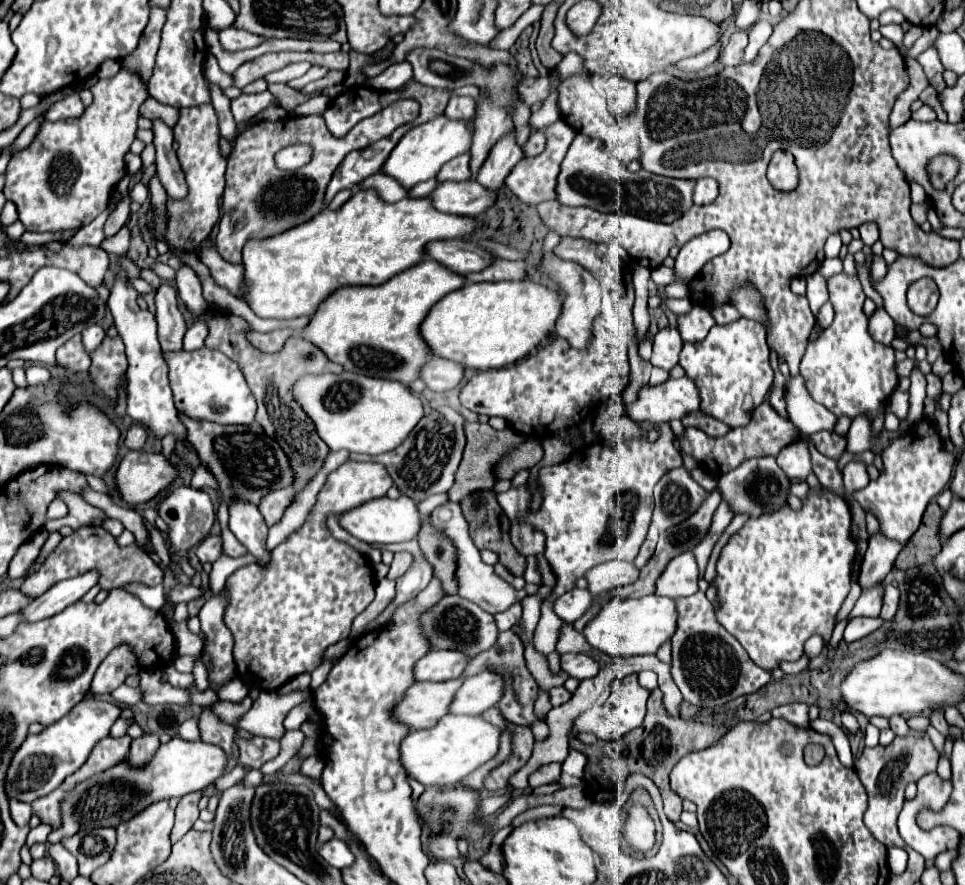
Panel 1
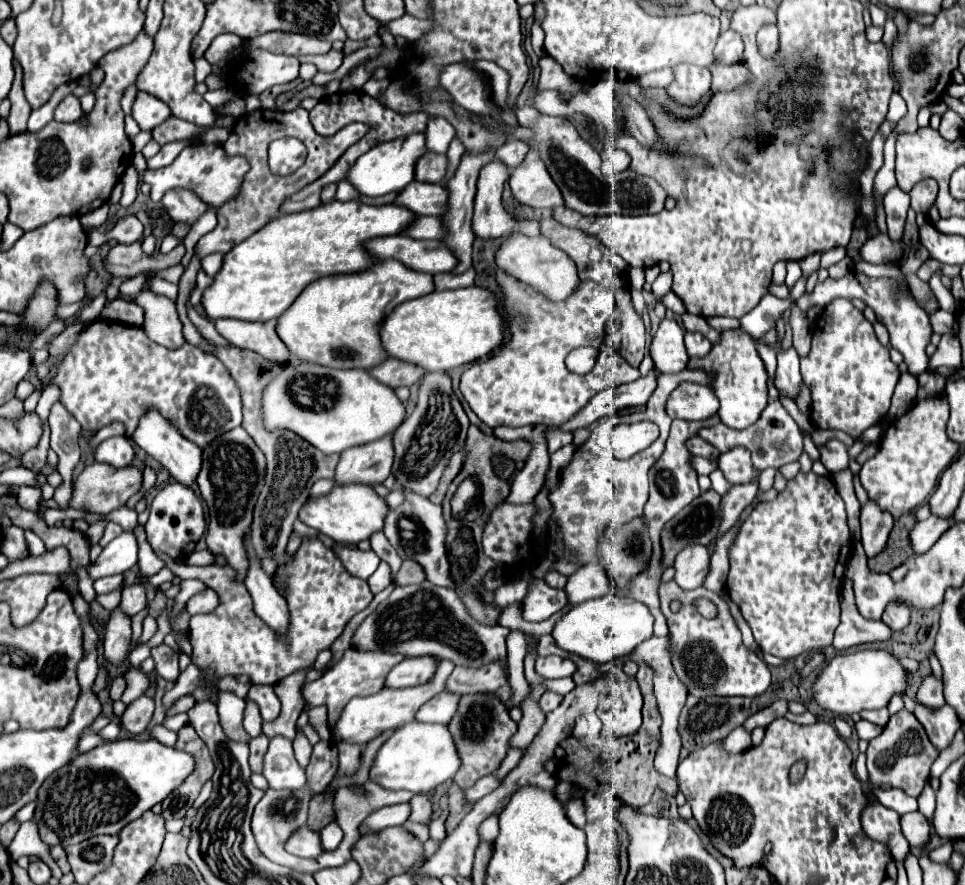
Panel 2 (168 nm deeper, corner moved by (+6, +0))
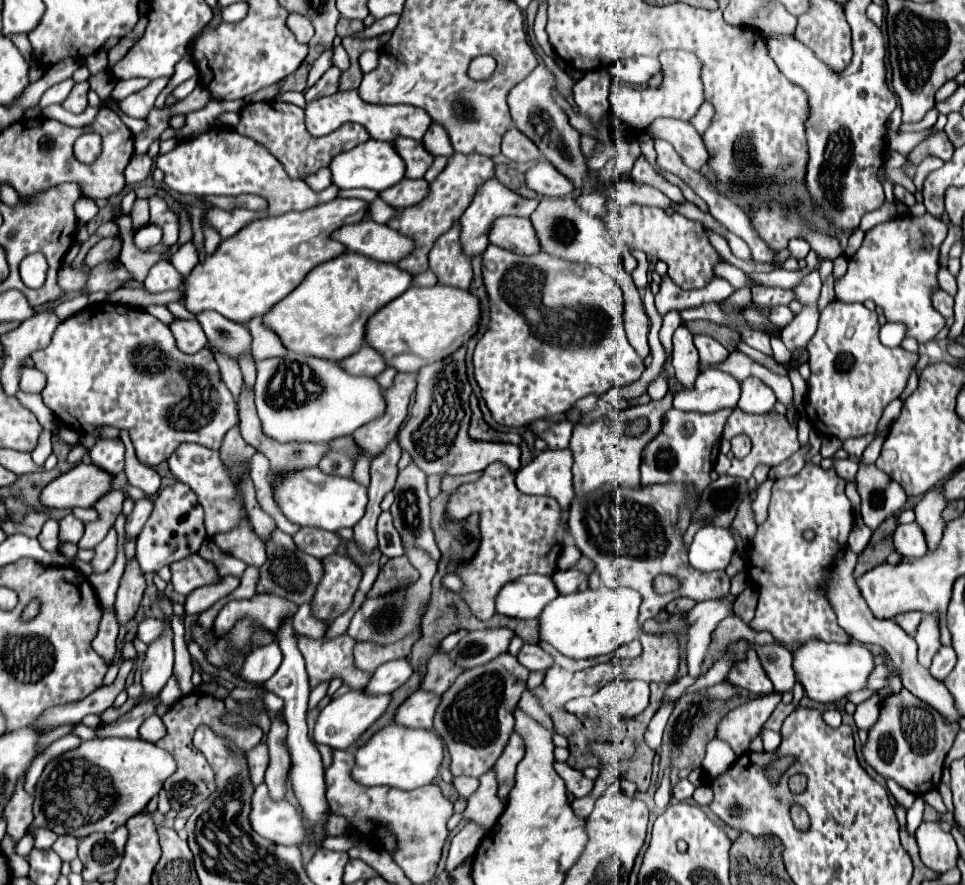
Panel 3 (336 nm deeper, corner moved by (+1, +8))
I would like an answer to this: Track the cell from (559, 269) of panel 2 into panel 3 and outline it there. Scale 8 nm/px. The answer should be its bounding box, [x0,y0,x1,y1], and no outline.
[489,216,541,256]

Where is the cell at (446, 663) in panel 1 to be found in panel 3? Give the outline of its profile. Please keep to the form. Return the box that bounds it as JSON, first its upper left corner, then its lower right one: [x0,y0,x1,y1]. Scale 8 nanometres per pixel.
[363,658,413,694]

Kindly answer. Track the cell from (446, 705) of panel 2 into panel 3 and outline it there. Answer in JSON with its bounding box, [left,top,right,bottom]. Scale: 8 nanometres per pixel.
[393,690,439,730]

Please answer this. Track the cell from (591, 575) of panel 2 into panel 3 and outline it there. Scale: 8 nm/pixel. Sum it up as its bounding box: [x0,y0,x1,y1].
[551,570,587,594]

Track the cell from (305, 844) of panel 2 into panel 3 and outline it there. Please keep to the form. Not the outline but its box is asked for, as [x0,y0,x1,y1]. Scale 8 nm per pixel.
[251,784,307,844]

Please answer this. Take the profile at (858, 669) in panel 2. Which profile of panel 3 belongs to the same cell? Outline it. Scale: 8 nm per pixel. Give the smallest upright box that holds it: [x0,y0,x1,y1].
[793,640,873,704]

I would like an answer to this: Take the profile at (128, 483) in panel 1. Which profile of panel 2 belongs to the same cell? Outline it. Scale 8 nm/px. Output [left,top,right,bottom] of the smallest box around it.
[70,464,142,514]

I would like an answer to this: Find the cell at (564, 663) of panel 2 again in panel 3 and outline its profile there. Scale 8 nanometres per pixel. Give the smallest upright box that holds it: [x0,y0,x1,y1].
[517,642,553,670]

